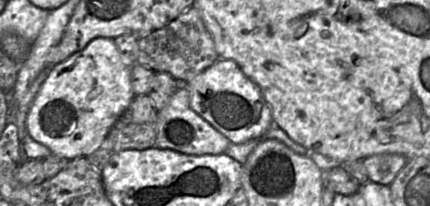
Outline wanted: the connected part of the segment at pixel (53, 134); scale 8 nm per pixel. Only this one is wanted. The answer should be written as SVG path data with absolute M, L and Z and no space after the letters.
M96 37L82 50L47 67L50 72L27 114L27 132L58 157L86 157L102 144L135 96L131 66L122 58L113 38Z

